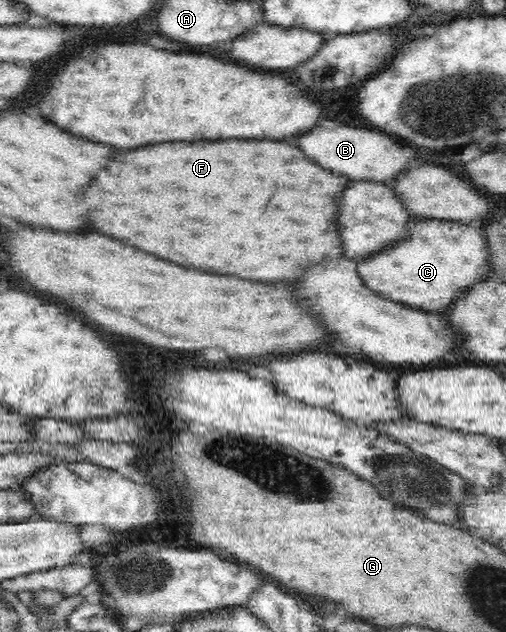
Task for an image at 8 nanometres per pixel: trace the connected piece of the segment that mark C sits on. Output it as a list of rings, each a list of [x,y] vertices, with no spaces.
[[[419,219],[408,224],[405,237],[357,260],[363,284],[383,298],[423,312],[441,314],[463,294],[463,288],[489,279],[487,241],[476,225]]]

